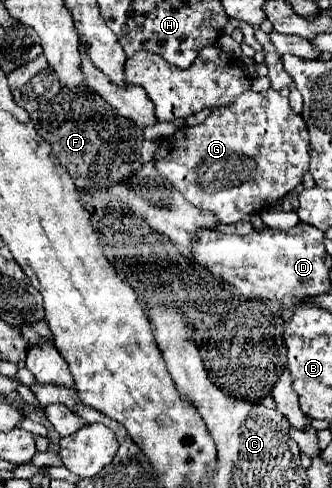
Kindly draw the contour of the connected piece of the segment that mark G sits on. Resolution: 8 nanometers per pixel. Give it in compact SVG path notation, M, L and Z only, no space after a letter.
M247 90L235 104L213 110L203 124L161 140L153 164L193 206L213 212L221 224L235 224L295 190L309 170L309 132L277 90Z

